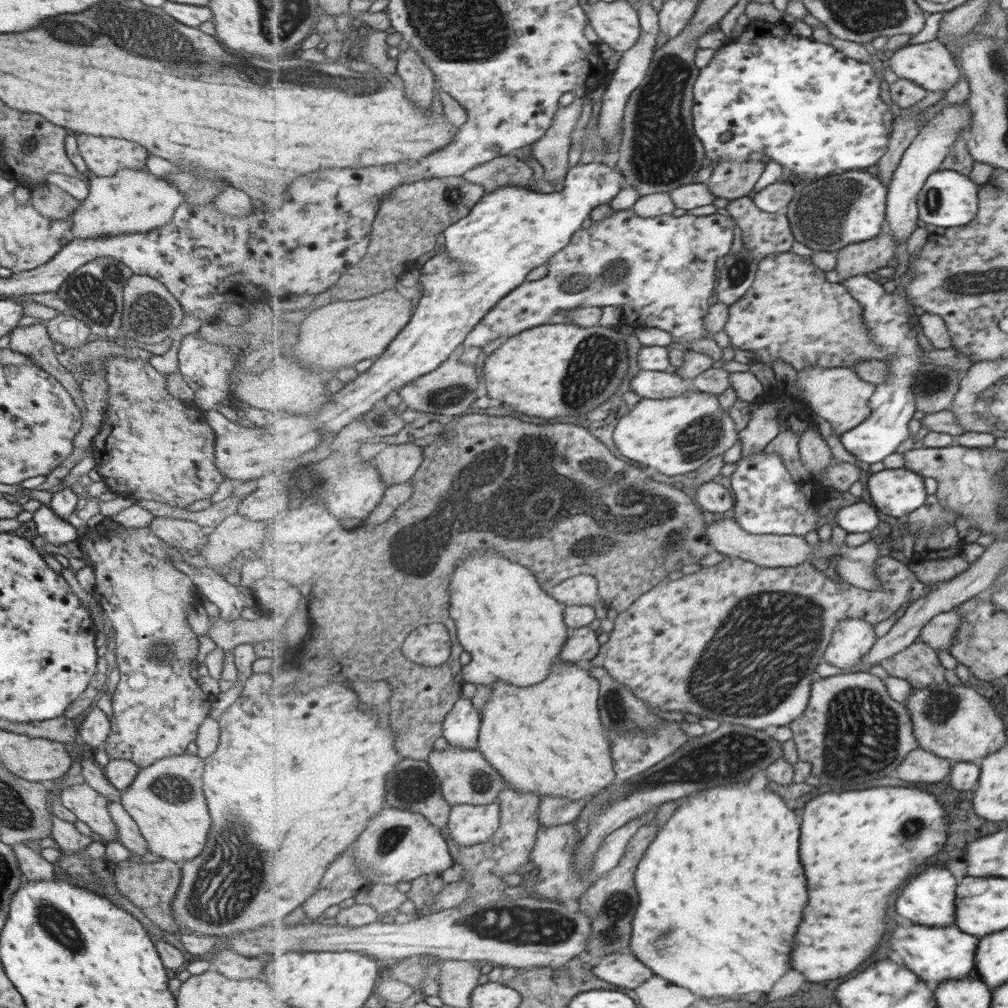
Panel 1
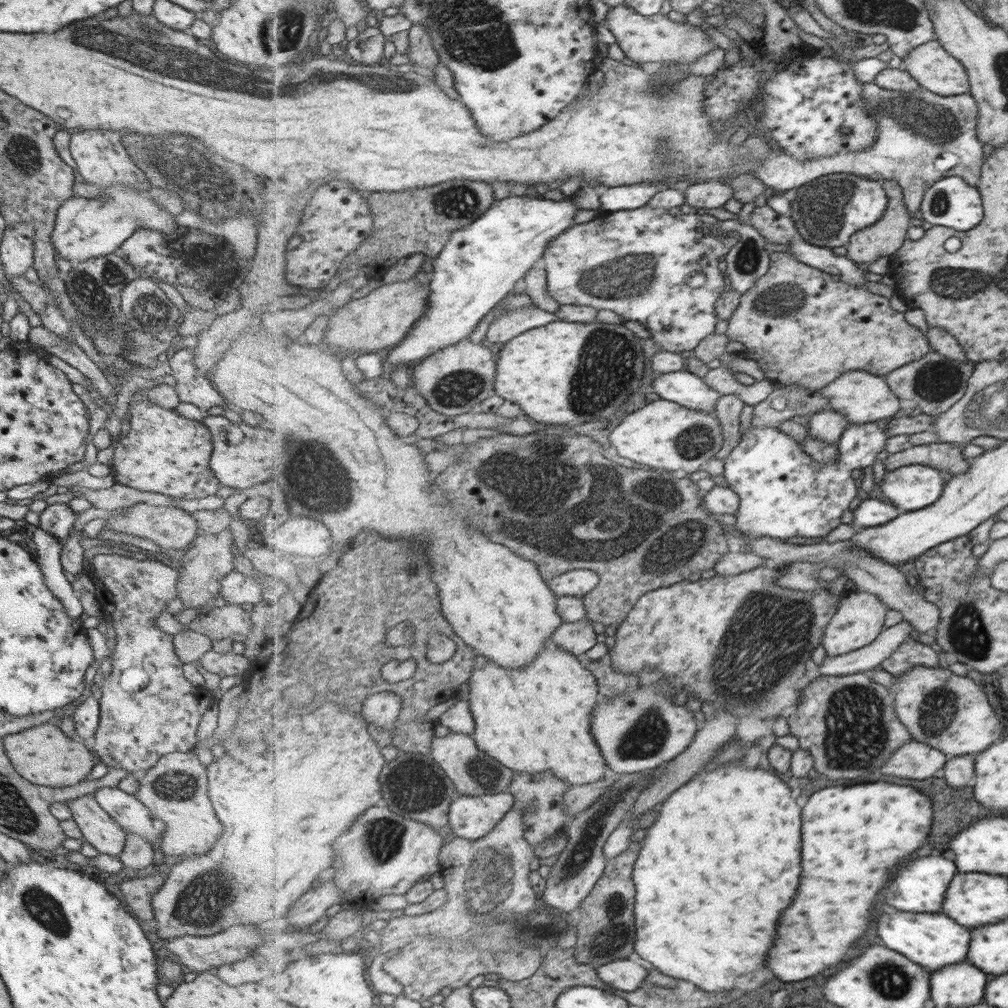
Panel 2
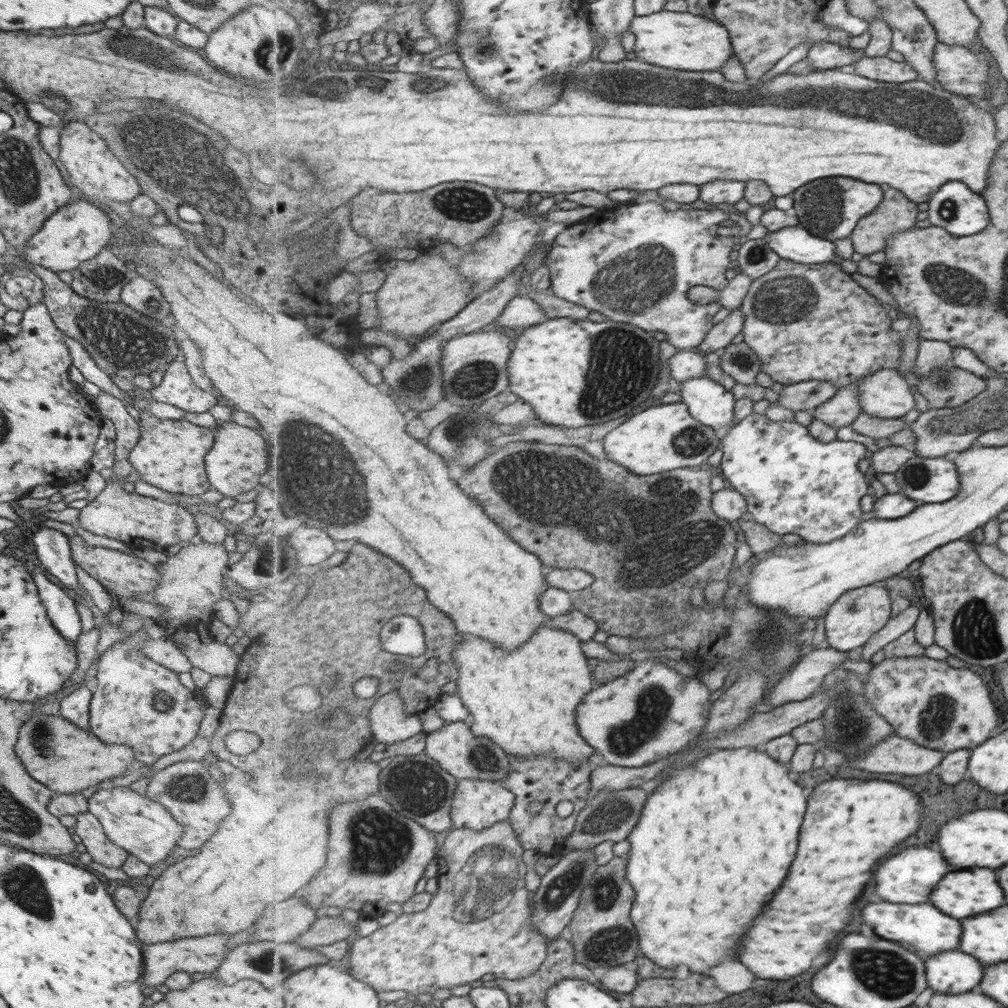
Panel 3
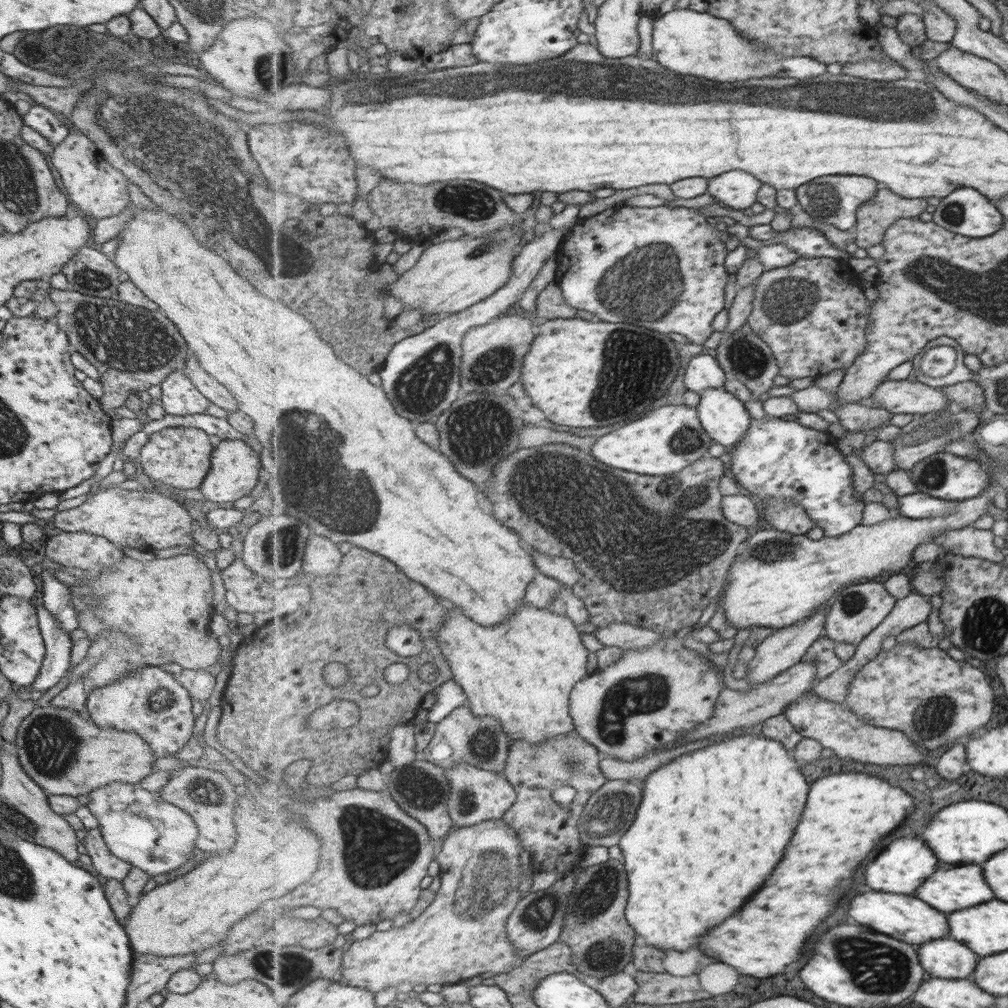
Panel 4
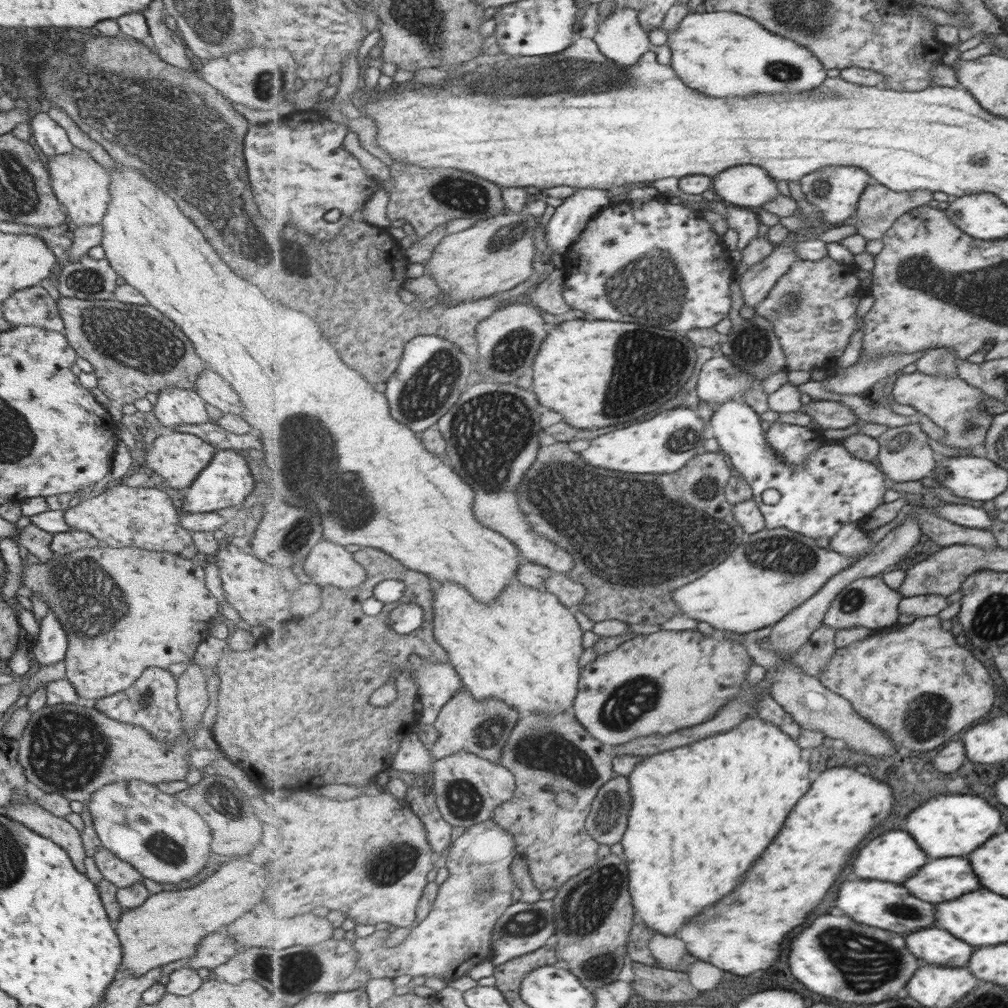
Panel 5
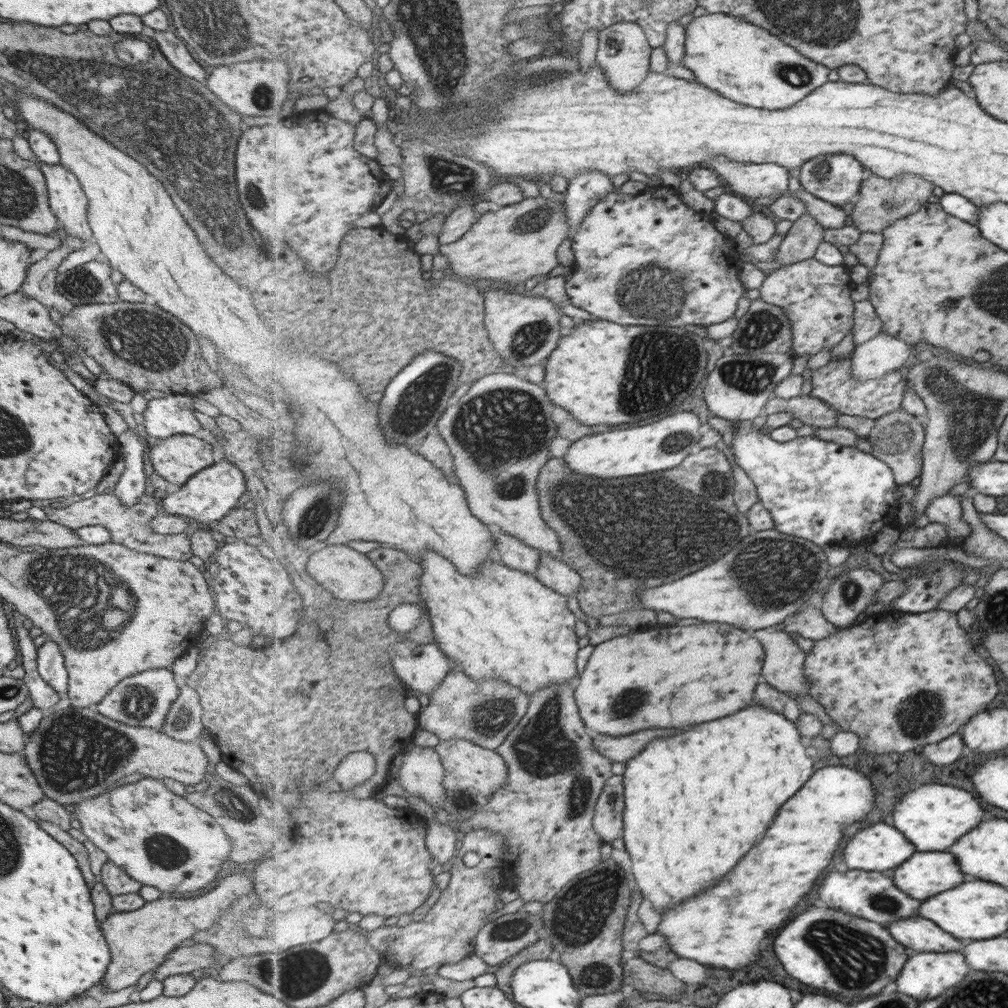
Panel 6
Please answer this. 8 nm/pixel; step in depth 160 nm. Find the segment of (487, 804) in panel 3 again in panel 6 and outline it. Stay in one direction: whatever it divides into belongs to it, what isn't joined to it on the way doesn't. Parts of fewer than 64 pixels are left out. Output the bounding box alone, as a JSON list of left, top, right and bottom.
[435,737,510,823]

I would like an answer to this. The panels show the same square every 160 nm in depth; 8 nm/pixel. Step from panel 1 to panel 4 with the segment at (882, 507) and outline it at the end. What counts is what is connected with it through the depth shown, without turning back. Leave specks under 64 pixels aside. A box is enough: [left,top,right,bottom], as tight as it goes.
[909,452,992,501]

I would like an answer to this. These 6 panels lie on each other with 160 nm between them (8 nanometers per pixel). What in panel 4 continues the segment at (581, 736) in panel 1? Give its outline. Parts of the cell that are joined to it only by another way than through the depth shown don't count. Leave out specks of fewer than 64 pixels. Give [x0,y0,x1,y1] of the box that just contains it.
[435,600,589,745]

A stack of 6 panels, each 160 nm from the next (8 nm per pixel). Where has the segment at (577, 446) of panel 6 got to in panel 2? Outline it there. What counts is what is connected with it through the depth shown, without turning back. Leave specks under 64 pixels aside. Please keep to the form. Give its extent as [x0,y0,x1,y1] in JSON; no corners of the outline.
[610,398,724,476]

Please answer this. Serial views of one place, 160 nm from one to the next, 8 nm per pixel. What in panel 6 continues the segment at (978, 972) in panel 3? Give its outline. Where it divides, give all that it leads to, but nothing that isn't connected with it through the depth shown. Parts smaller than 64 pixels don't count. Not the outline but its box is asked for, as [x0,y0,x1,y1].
[886,918,959,952]

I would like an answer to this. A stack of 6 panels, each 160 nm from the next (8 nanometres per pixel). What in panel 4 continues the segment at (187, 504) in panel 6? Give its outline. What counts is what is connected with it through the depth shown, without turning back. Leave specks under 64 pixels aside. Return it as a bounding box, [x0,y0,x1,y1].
[198,439,263,504]

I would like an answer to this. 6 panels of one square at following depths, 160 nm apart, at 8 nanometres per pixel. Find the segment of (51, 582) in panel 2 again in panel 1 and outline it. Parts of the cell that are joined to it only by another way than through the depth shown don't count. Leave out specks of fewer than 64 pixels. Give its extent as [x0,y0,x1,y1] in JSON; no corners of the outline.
[32,504,77,546]

